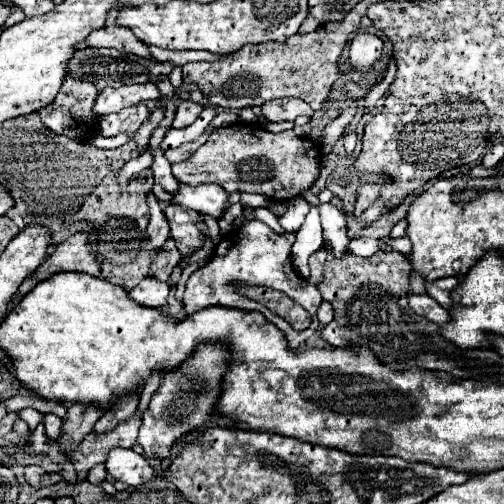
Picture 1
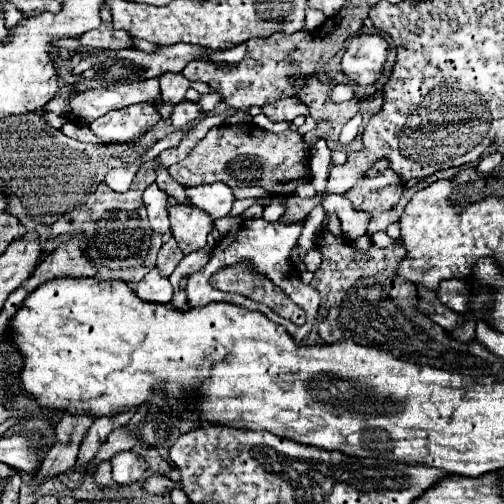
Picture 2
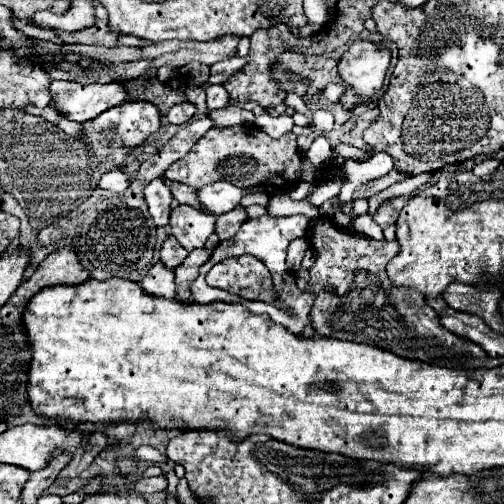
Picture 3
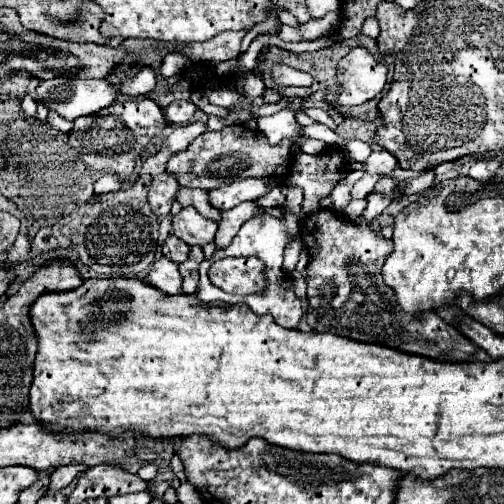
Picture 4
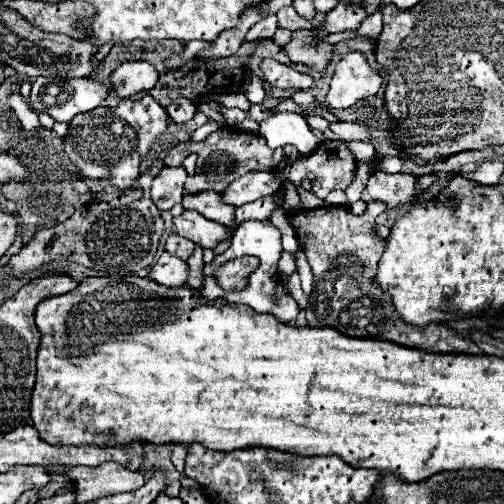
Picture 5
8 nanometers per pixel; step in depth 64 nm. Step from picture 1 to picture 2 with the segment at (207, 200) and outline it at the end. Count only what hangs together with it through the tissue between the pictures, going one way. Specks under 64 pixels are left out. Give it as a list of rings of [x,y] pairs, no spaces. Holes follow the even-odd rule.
[[[214,182],[214,184],[204,184],[196,188],[188,188],[188,198],[192,204],[204,212],[208,212],[214,218],[222,218],[230,214],[230,208],[234,204],[234,192],[226,184]]]

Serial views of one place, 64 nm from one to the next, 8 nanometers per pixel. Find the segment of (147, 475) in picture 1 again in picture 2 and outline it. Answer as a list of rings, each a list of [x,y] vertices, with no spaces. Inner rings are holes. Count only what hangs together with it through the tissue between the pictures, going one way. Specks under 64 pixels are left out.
[[[132,450],[118,452],[116,456],[112,456],[110,462],[112,462],[112,478],[118,484],[130,484],[140,480],[140,472],[144,472],[146,468],[144,458],[140,458]]]

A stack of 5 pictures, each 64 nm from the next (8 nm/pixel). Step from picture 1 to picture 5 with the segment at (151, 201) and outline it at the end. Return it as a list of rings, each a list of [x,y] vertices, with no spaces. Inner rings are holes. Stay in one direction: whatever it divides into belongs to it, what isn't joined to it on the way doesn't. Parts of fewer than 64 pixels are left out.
[[[182,166],[162,168],[162,172],[152,182],[152,200],[158,206],[158,210],[170,210],[174,204],[182,204],[186,178],[188,174]]]

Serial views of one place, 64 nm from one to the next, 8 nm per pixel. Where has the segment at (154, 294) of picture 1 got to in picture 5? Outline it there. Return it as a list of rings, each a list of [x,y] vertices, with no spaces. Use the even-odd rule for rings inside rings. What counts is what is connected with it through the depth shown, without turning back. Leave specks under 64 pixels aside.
[[[164,250],[160,254],[160,258],[156,260],[156,266],[152,266],[150,278],[156,280],[158,284],[164,284],[164,286],[170,286],[170,288],[180,286],[180,284],[186,284],[188,262],[186,260],[180,260],[178,256],[172,256],[172,254],[168,254]]]

